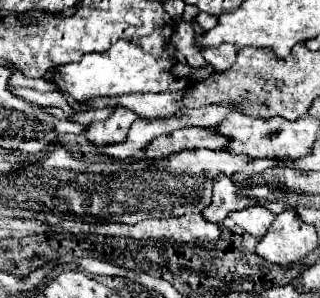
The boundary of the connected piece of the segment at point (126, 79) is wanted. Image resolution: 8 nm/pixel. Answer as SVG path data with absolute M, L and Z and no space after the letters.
M118 39L108 51L104 53L88 53L82 57L80 63L70 63L64 67L58 67L58 73L54 75L56 83L64 93L68 93L74 101L84 101L86 97L106 97L106 95L126 95L126 93L162 93L162 91L182 91L186 89L192 79L178 79L172 75L172 67L176 63L174 47L166 45L166 51L170 53L168 59L164 57L152 57L146 53L140 45Z

